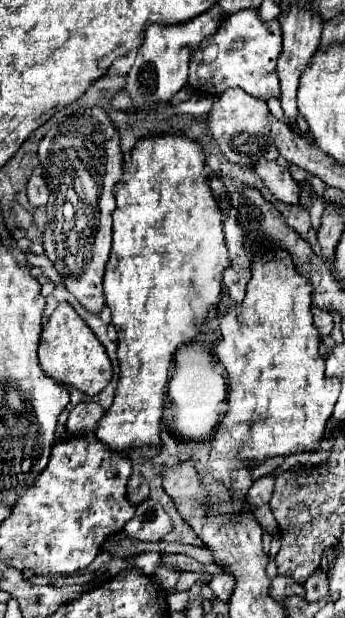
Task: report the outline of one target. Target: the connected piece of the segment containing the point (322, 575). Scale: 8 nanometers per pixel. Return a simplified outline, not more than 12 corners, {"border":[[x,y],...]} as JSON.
{"border":[[318,569],[304,583],[308,601],[328,593],[328,575]]}

